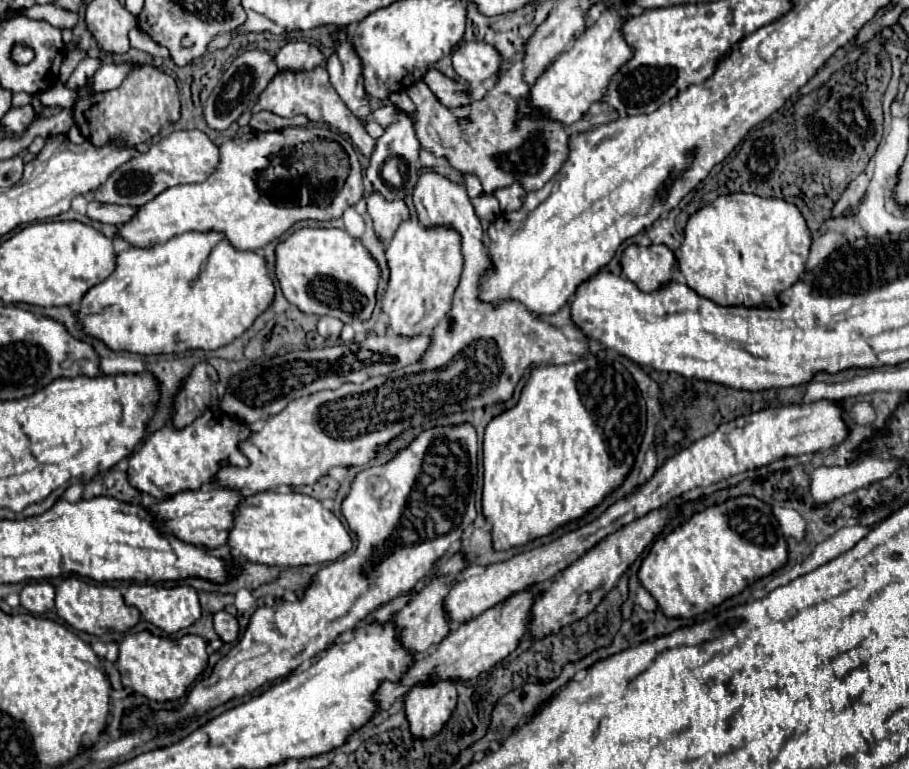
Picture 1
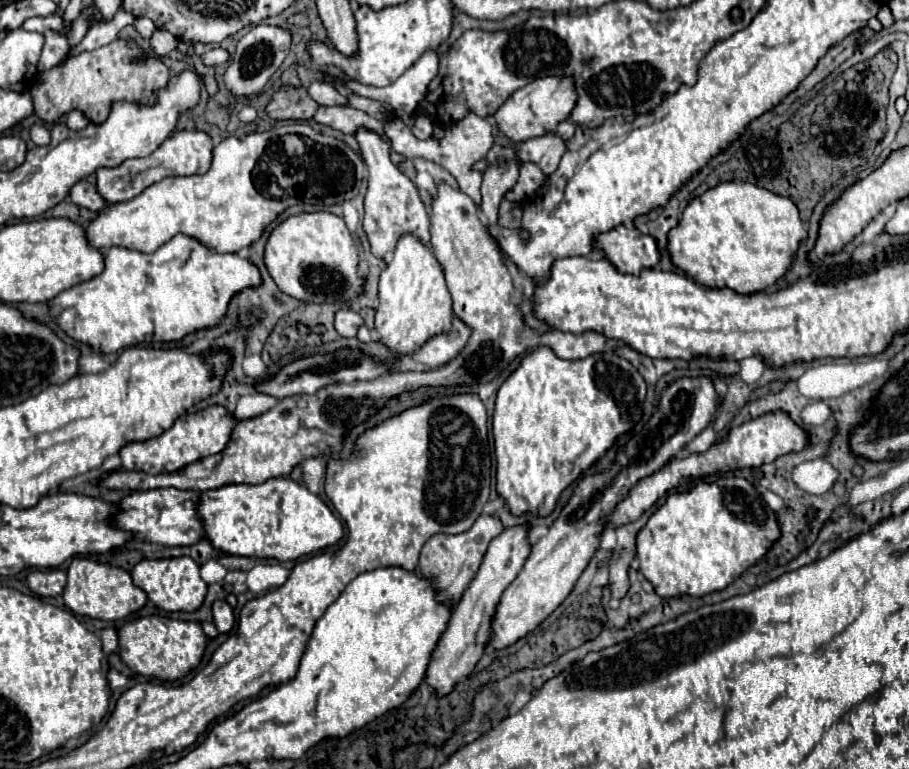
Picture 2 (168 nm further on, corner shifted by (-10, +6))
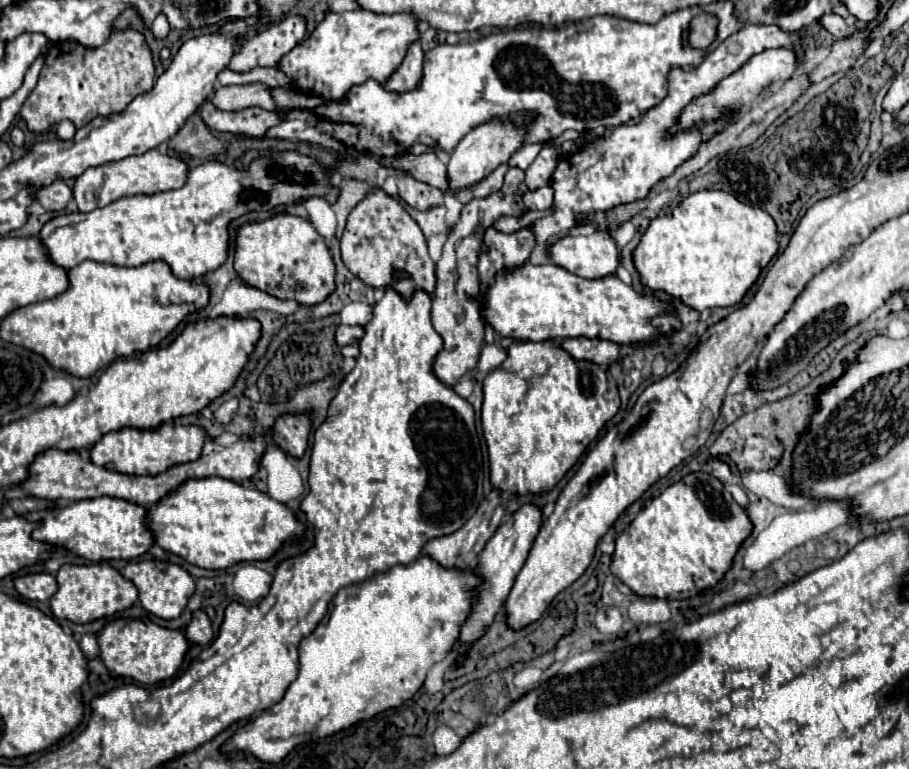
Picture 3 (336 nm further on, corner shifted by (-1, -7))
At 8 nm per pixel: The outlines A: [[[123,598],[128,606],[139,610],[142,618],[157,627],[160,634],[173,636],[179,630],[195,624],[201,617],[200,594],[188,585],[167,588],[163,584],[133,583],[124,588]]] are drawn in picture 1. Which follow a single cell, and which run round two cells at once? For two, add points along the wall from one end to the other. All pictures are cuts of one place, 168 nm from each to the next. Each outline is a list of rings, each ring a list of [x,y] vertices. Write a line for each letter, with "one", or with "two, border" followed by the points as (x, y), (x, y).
A: one

